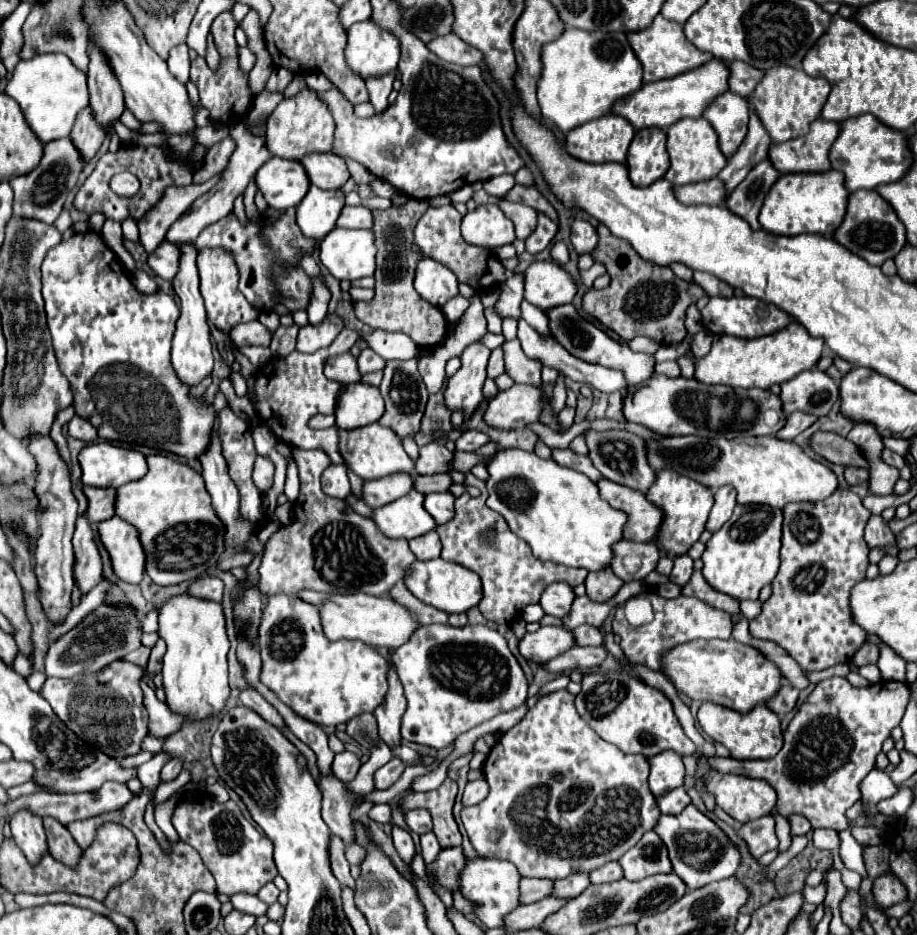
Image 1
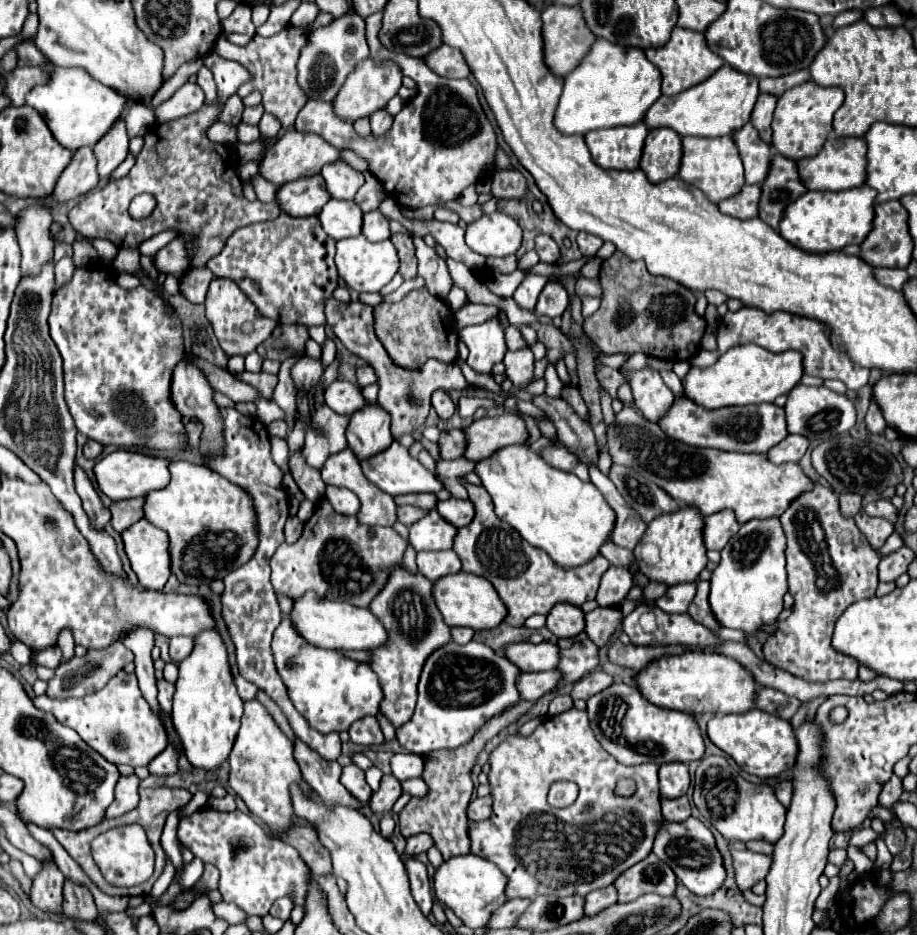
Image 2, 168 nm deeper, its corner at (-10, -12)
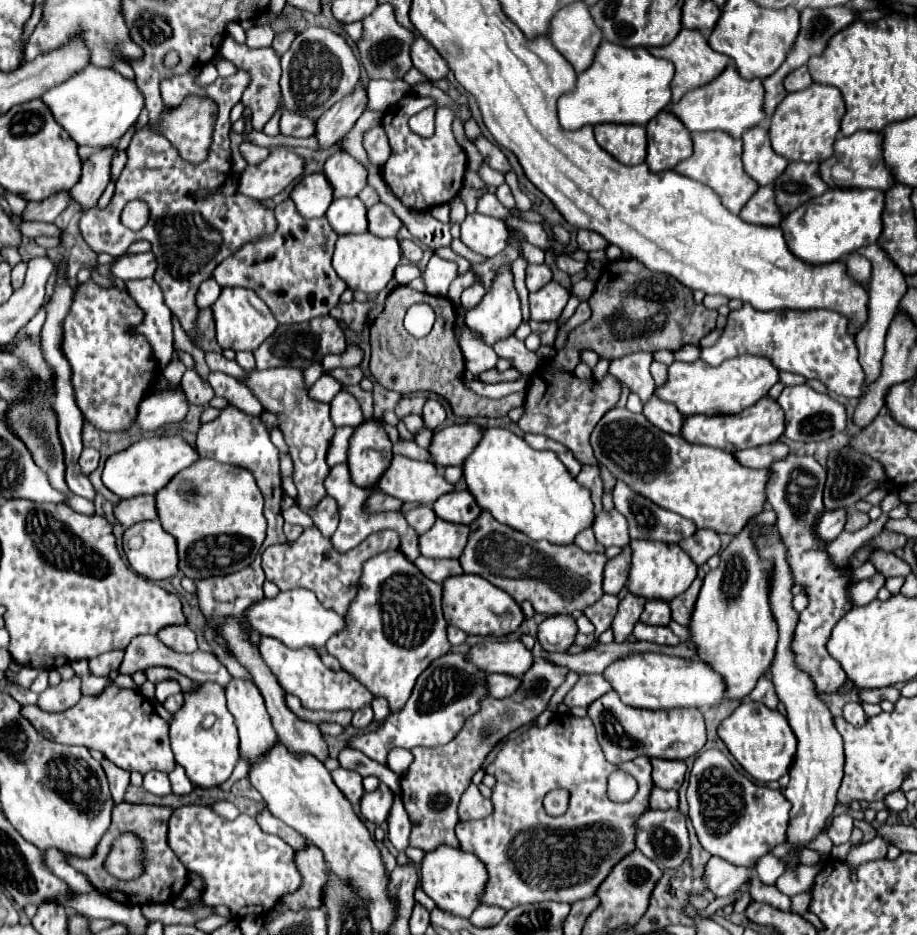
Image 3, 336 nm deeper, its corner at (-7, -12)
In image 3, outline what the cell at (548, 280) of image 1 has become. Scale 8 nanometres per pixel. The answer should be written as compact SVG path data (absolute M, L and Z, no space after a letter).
M551 280L545 284L541 290L529 294L529 304L531 304L531 320L543 322L543 320L557 320L561 310L565 308L569 300L569 290Z

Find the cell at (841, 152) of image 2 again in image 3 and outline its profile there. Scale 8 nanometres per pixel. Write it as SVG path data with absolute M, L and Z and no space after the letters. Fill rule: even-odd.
M855 132L853 136L841 136L835 140L835 152L831 158L819 162L819 176L823 182L827 182L829 188L877 188L877 190L887 190L893 186L891 172L883 168L883 158L881 158L881 134L877 132ZM835 164L843 164L845 168L851 170L851 178L847 182L833 178L831 168Z

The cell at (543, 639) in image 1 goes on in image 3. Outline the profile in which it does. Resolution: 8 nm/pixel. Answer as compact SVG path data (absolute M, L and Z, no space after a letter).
M521 640L477 644L469 650L467 658L489 674L503 672L511 676L523 676L533 666L533 652L525 648Z

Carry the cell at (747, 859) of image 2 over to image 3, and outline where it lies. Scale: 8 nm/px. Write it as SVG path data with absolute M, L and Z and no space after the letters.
M713 856L705 866L705 884L715 896L731 896L745 890L751 882L753 868L735 866L719 856Z

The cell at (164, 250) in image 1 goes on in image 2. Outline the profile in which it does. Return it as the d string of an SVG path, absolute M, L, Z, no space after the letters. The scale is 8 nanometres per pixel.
M196 268L196 270L188 270L182 276L180 282L180 292L184 298L188 298L194 304L204 304L206 300L206 292L210 286L210 280L214 278L214 274L208 268Z

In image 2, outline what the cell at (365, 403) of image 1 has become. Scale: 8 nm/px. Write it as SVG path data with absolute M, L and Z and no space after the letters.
M364 406L350 416L346 438L348 448L354 452L358 462L376 456L394 442L390 432L390 414L380 406Z

